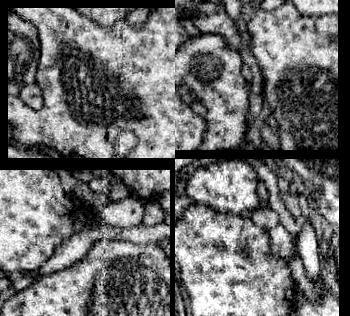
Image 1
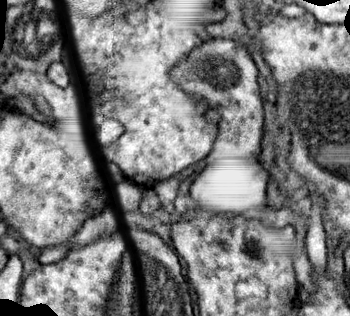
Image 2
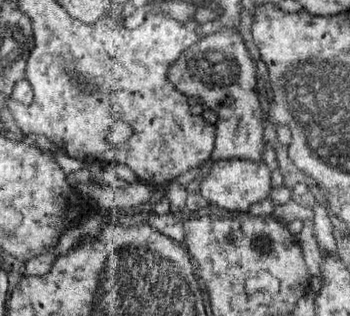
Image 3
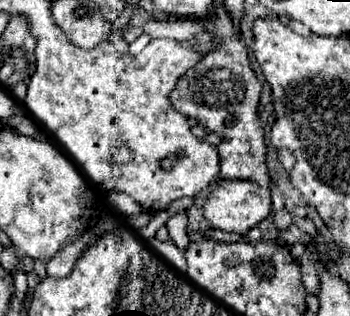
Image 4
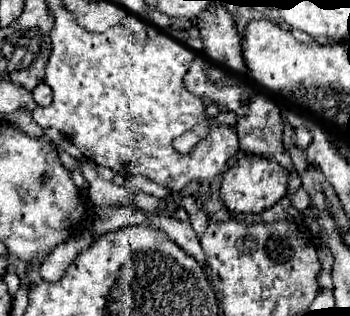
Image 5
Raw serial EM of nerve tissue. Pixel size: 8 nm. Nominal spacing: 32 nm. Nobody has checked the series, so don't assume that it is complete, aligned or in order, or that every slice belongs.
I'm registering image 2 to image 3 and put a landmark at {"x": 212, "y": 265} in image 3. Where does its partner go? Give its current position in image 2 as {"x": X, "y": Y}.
{"x": 202, "y": 268}

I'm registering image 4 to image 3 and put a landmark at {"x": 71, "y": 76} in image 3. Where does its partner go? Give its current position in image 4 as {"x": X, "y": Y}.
{"x": 73, "y": 100}

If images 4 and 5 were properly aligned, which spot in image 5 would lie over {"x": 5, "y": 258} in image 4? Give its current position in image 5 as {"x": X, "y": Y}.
{"x": 0, "y": 264}

